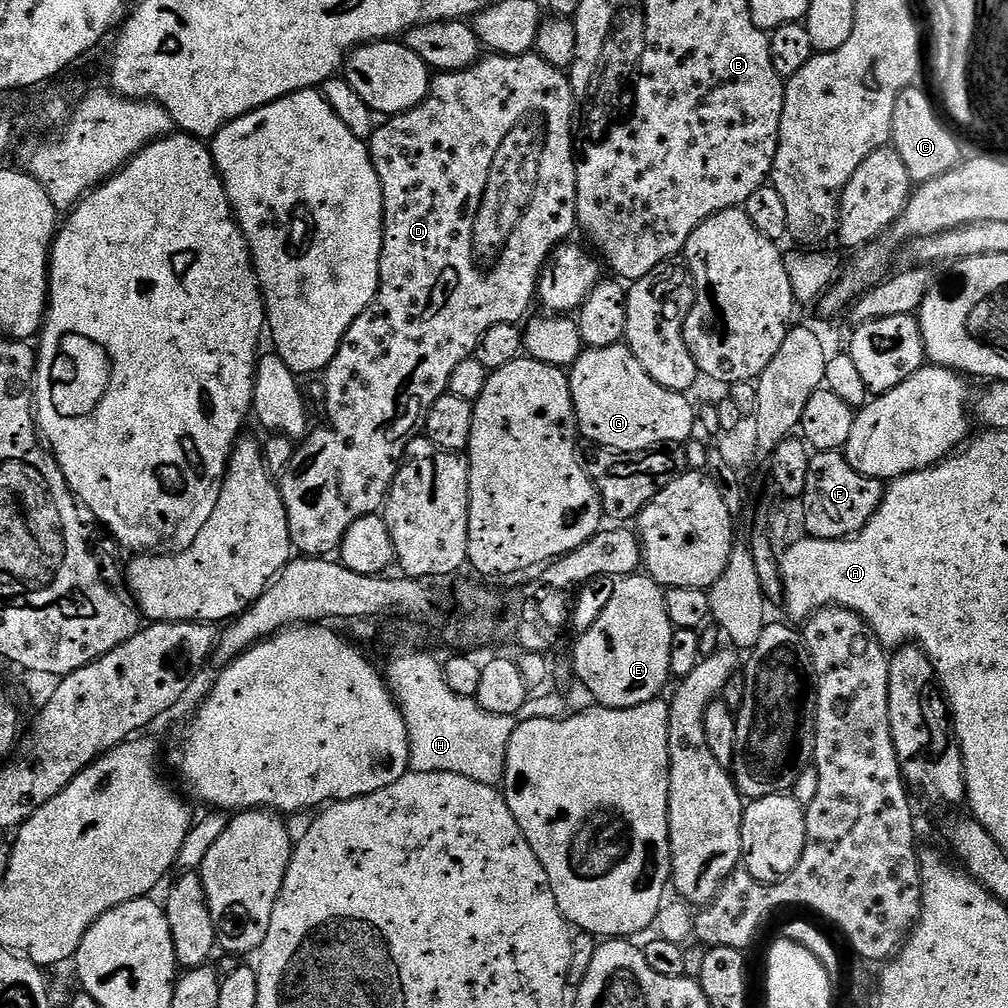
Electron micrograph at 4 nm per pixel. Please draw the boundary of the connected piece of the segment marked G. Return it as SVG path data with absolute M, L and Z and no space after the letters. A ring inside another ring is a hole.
M627 343L601 348L585 347L580 357L570 365L568 372L572 405L576 411L576 423L581 437L593 440L593 445L610 448L614 452L645 452L648 448L659 448L666 444L683 445L696 428L696 412L683 392L663 388L634 358Z

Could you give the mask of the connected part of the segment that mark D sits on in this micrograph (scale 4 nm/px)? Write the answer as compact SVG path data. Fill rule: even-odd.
M495 54L485 55L476 61L470 68L464 69L463 72L441 72L433 75L430 80L428 97L418 106L414 106L408 112L402 112L398 116L385 119L384 125L377 127L372 133L370 141L370 151L372 154L372 165L380 179L382 186L382 194L384 195L384 249L380 255L380 285L376 291L376 297L370 302L370 306L364 313L357 318L350 326L350 330L346 330L346 334L342 338L342 342L338 346L338 354L334 354L334 358L329 362L328 367L322 373L324 379L324 408L328 411L328 420L332 425L329 428L313 427L308 435L303 437L302 443L297 447L294 458L290 458L290 466L286 466L286 470L279 477L278 487L284 505L286 506L286 514L288 515L288 529L292 535L292 547L301 557L304 558L328 558L339 549L342 538L346 534L346 530L350 530L350 526L354 526L354 522L358 522L358 518L363 516L375 516L384 507L385 500L388 499L388 491L392 489L394 478L400 469L400 461L404 458L404 451L408 445L408 441L417 435L418 429L423 425L424 418L428 411L434 406L434 402L438 402L440 396L445 395L448 391L448 379L450 374L454 374L454 366L458 366L458 362L466 362L473 359L476 354L476 348L480 344L481 336L486 334L486 330L490 330L499 324L515 324L519 325L521 321L529 315L528 307L531 306L532 300L537 299L538 289L540 286L540 274L544 271L545 264L548 263L550 257L555 253L561 244L569 239L568 236L572 231L577 231L578 221L576 218L576 161L574 155L574 105L572 102L572 81L566 75L565 69L550 66L550 62L546 62L535 54L526 56L498 56Z

